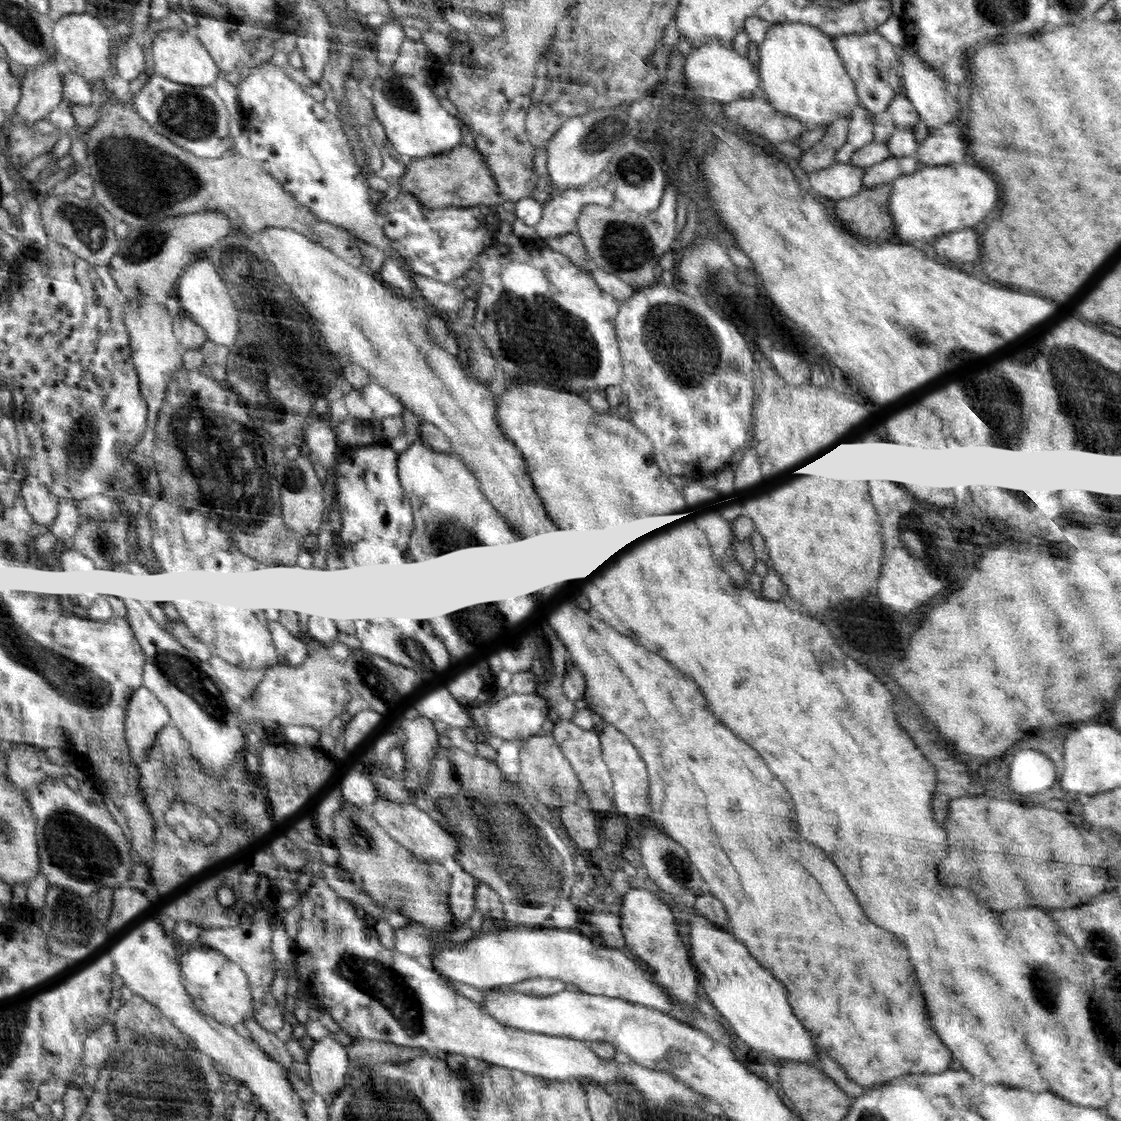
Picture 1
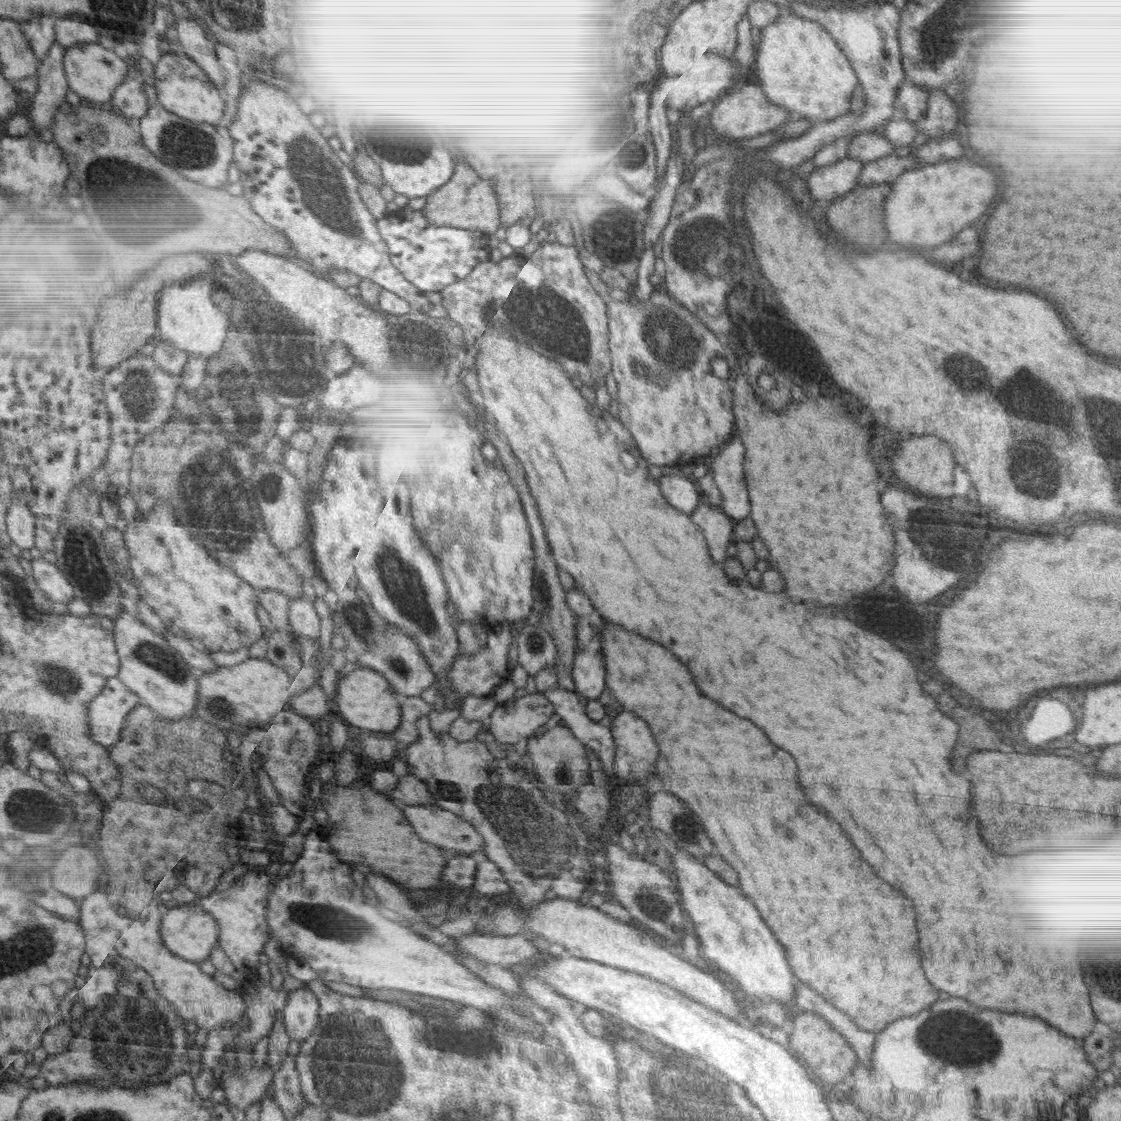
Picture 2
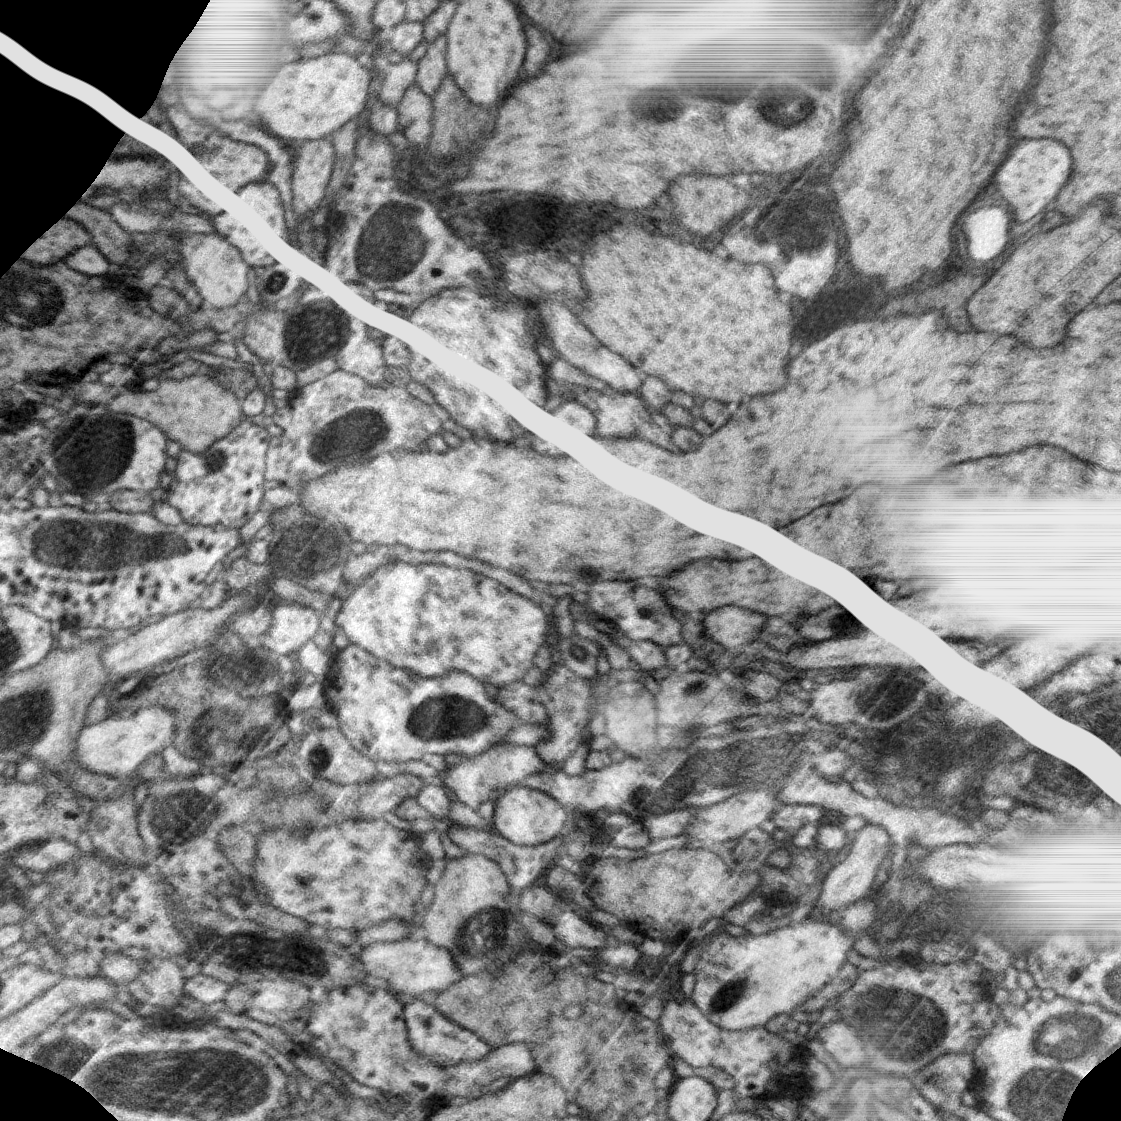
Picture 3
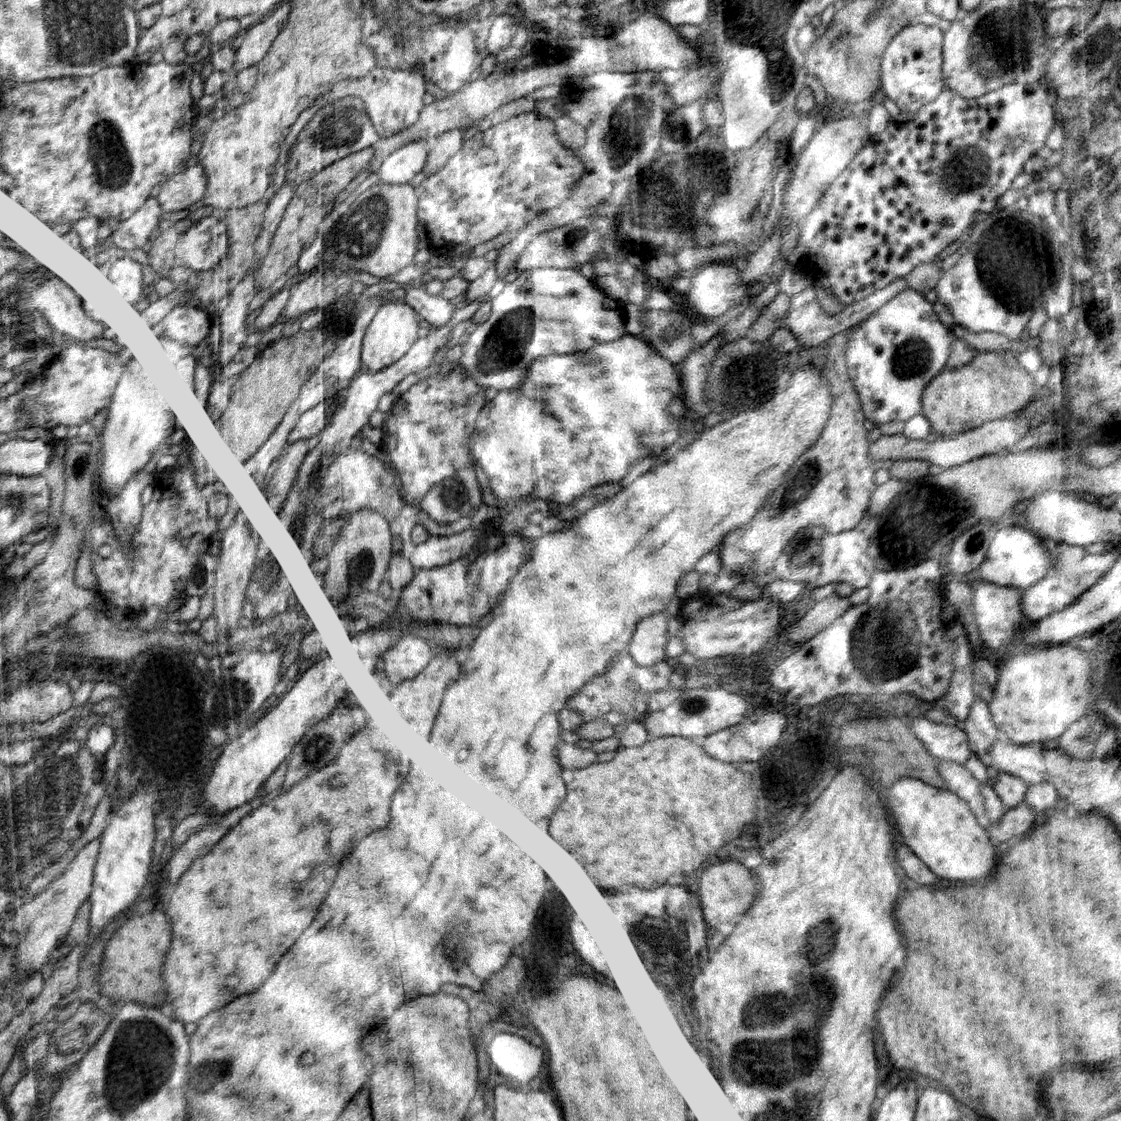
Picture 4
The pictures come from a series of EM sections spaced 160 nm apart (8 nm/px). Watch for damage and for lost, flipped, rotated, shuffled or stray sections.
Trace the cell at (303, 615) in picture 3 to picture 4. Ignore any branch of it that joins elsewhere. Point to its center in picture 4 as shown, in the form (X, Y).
(717, 288)

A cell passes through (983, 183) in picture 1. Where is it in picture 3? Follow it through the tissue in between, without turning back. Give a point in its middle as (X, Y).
(486, 41)

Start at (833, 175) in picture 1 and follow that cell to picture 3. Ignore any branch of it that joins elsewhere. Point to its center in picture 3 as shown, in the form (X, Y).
(415, 113)

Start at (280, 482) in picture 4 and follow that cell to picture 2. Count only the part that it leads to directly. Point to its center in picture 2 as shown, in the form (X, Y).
(413, 792)

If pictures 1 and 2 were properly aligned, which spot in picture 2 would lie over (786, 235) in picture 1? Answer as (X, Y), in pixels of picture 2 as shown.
(771, 213)

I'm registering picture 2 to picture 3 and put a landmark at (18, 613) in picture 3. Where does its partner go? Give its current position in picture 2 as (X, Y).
(221, 144)

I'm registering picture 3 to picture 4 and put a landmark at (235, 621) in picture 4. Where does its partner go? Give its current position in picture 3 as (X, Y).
(810, 756)

